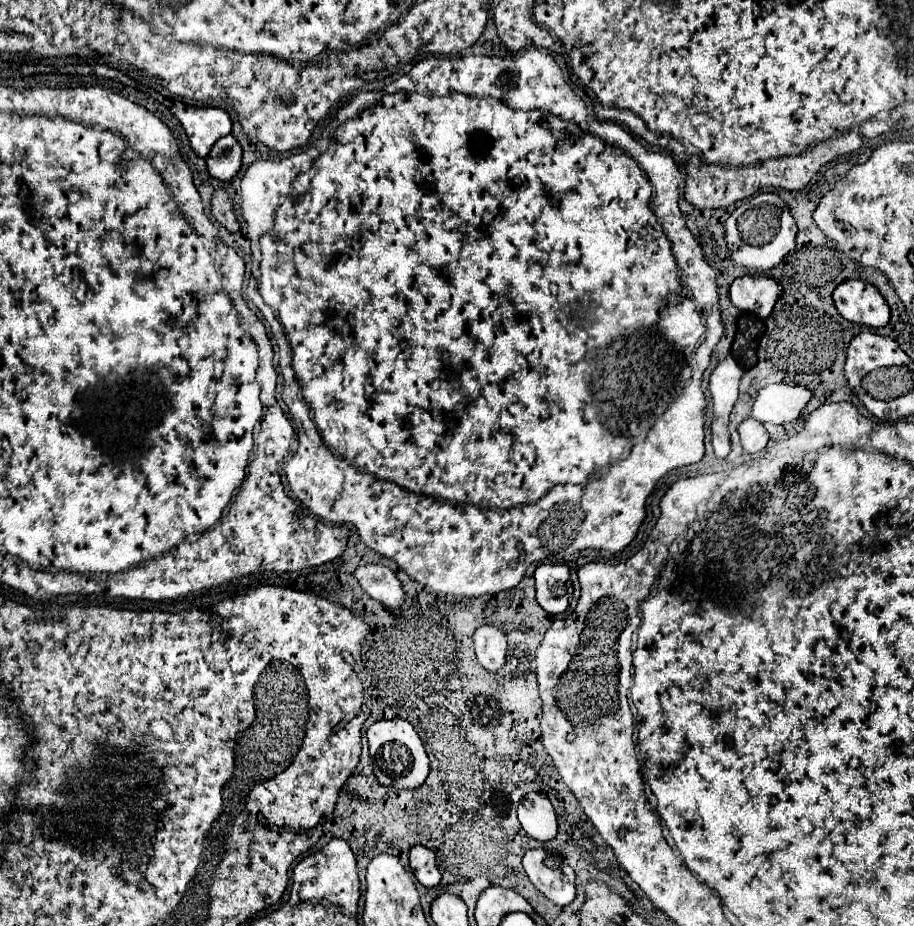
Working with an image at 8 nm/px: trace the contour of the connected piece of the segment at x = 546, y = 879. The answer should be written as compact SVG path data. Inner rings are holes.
M540 846L528 850L522 864L532 884L554 904L568 906L576 898L576 874L558 854Z

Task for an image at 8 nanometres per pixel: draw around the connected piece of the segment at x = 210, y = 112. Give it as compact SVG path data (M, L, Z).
M180 100L168 102L172 114L182 122L192 150L204 158L212 144L230 134L230 114L220 108L186 108Z

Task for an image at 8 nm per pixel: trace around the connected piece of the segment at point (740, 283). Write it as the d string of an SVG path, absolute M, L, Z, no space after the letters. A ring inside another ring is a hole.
M744 274L730 286L732 304L740 310L754 312L760 318L768 318L776 300L782 294L782 286L774 278Z

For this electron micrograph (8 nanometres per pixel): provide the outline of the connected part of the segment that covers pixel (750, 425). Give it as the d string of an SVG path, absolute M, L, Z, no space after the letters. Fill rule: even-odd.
M746 418L744 422L738 424L738 434L740 434L744 450L750 454L764 450L766 442L768 442L766 428L758 420L752 420L752 418Z

